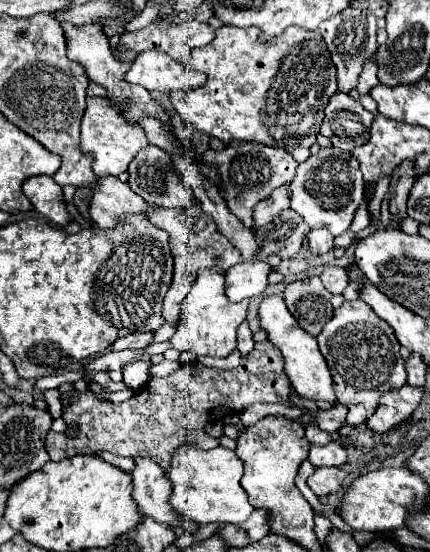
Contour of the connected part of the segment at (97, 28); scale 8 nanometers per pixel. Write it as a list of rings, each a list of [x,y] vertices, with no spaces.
[[[61,21],[61,27],[65,31],[65,39],[67,39],[67,57],[75,63],[79,63],[85,71],[85,77],[91,81],[91,83],[97,83],[101,87],[107,89],[107,99],[121,109],[123,117],[133,123],[133,125],[139,125],[141,119],[145,117],[153,117],[153,119],[159,119],[167,131],[173,129],[171,125],[171,117],[169,113],[151,97],[151,93],[143,87],[131,87],[125,83],[123,79],[123,67],[131,67],[133,61],[127,61],[127,63],[121,63],[113,57],[111,49],[109,49],[109,39],[107,35],[103,33],[103,25],[101,23],[91,23],[91,25],[81,25],[81,27],[75,27],[73,23],[69,21]]]

